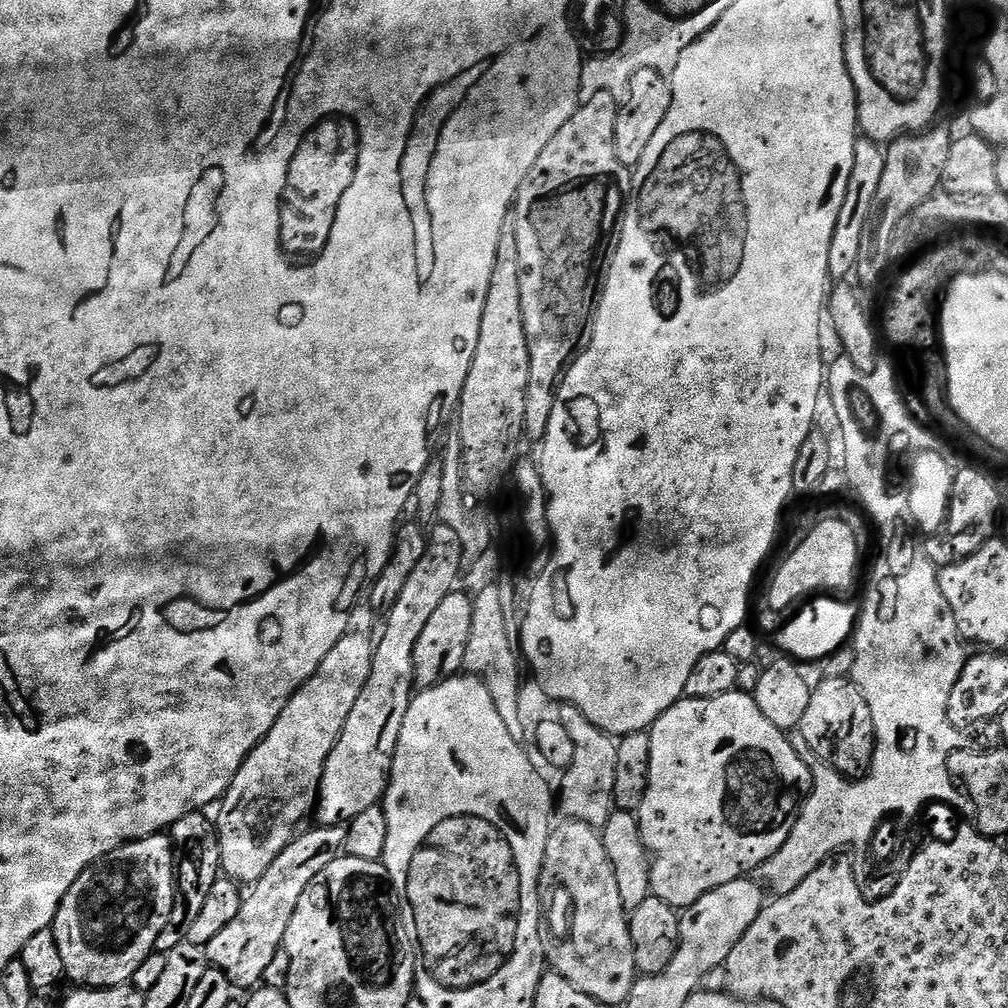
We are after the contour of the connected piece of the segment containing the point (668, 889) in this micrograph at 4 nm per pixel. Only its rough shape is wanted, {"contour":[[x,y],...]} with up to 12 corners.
{"contour":[[755,695],[652,723],[640,833],[677,910],[790,838],[809,761]]}

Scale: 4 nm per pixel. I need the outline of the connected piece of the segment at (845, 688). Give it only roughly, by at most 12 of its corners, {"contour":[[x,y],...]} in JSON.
{"contour":[[844,674],[813,687],[798,735],[859,778],[876,749],[870,702]]}

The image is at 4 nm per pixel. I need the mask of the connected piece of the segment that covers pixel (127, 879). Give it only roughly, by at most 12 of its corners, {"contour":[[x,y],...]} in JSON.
{"contour":[[168,834],[118,846],[52,923],[64,975],[128,984],[176,901]]}

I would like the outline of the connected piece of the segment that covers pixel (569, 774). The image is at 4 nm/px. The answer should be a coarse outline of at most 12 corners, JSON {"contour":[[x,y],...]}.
{"contour":[[561,706],[574,741],[558,808],[602,830],[617,811],[618,740]]}

